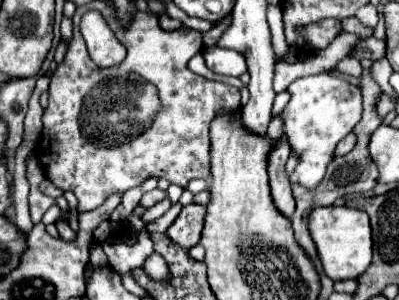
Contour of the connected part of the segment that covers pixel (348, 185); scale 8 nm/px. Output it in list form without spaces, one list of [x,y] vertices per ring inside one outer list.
[[[368,59],[362,61],[362,67],[364,67],[364,75],[362,75],[364,115],[362,115],[360,125],[356,125],[356,129],[354,129],[354,133],[358,135],[356,147],[354,147],[348,155],[336,157],[336,159],[332,161],[332,165],[330,165],[328,171],[326,171],[324,181],[322,181],[316,189],[304,189],[304,187],[300,187],[300,185],[292,185],[292,193],[294,193],[294,199],[296,199],[296,211],[294,211],[294,215],[290,217],[290,221],[292,221],[292,231],[294,231],[294,237],[296,237],[296,243],[304,249],[304,253],[308,253],[308,257],[310,257],[312,261],[314,261],[318,255],[316,255],[316,247],[314,247],[312,237],[310,237],[308,227],[306,227],[310,211],[316,209],[316,207],[320,207],[320,205],[334,205],[334,201],[340,199],[340,197],[362,195],[362,193],[366,193],[366,191],[370,191],[370,189],[376,187],[376,165],[372,163],[370,153],[368,153],[368,139],[370,139],[370,133],[372,133],[382,121],[380,121],[380,117],[378,117],[378,113],[376,113],[376,107],[374,107],[376,95],[380,93],[380,87],[378,87],[378,85],[372,81],[372,77],[370,77],[370,65],[372,65],[372,61],[368,61]]]

